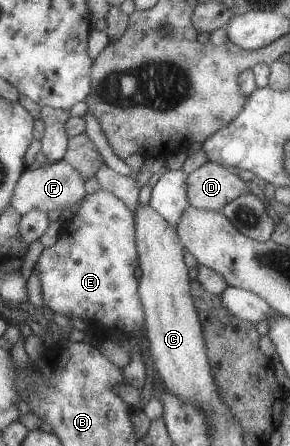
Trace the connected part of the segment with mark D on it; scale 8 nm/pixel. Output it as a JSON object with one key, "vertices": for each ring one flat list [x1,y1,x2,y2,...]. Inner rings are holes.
{"vertices":[[210,160,187,175,186,185,188,205,206,211,219,212,228,202,249,192,247,182]]}

